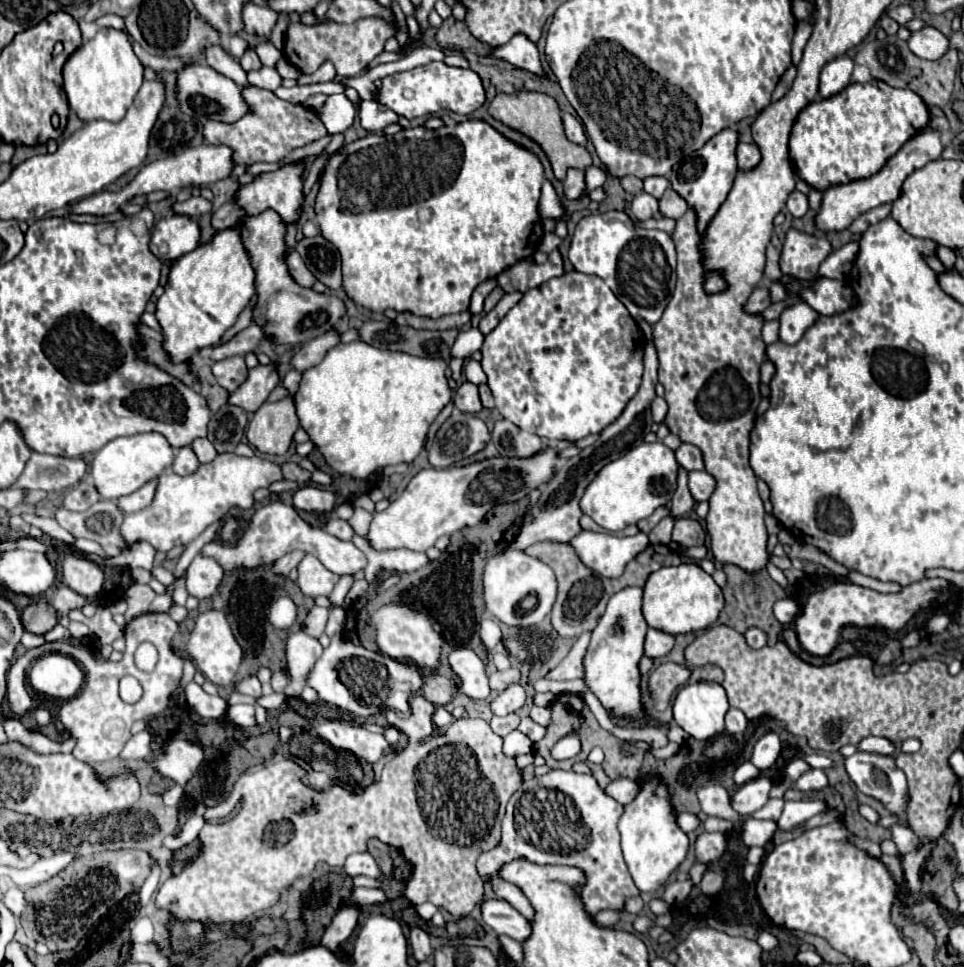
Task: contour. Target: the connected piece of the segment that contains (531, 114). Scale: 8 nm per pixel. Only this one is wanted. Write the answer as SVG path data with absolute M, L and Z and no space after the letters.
M519 91L519 93L499 93L495 95L495 99L489 103L489 113L503 121L505 125L519 129L521 133L529 135L533 141L537 141L543 151L547 153L553 173L557 179L565 179L565 173L569 167L579 167L579 169L587 169L591 165L591 155L585 147L579 147L575 143L571 143L565 133L563 133L563 121L561 121L561 109L557 105L557 101L549 95L543 93L531 93L531 91Z

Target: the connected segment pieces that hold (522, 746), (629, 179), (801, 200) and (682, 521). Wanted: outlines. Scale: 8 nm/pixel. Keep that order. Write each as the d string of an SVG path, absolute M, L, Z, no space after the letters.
M519 729L511 731L507 737L505 737L505 743L503 743L503 753L509 755L509 757L517 757L521 753L531 753L533 751L533 743L529 741L529 737L525 737L525 733L521 733Z
M625 175L625 177L621 177L619 181L621 181L621 187L623 187L627 193L633 193L633 195L637 195L637 193L641 193L641 191L643 191L643 181L641 181L639 177Z
M793 191L787 199L787 211L793 215L793 217L803 217L809 209L809 201L807 201L807 195L803 195L801 191Z
M679 517L675 519L675 529L673 529L673 541L679 543L681 547L693 547L693 545L703 545L705 543L705 531L701 525L693 519Z

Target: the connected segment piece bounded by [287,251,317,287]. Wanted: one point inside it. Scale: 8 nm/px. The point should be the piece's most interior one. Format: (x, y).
(299, 272)

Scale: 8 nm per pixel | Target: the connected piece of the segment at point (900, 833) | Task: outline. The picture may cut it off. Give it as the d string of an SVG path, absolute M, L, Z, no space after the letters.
M895 825L895 827L891 827L891 833L893 833L893 841L899 849L899 855L905 855L905 853L913 851L919 845L919 837L911 829Z

